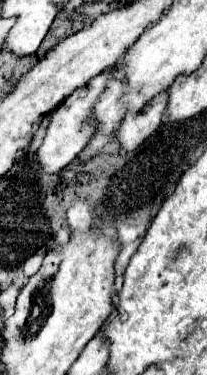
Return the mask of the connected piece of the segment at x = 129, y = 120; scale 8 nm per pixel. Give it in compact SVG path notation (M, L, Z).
M161 91L161 95L157 95L157 99L149 103L149 107L143 107L141 111L129 111L129 115L125 115L123 125L119 127L119 133L117 133L123 151L137 149L149 135L157 131L157 127L161 125L167 101L169 101L169 91Z

